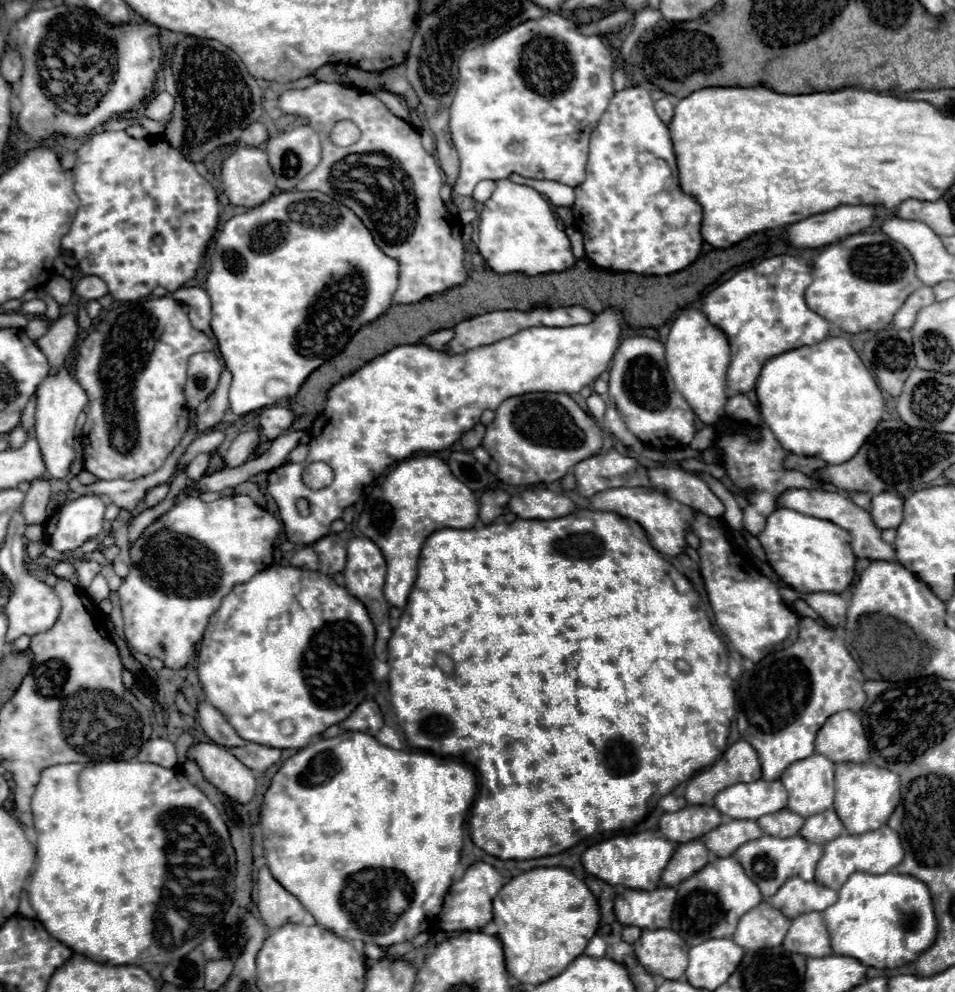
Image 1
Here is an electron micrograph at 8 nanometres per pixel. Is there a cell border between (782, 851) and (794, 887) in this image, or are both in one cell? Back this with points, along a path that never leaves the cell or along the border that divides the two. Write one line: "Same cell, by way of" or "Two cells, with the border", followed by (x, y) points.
Two cells, with the border (769, 900), (790, 877), (796, 876), (806, 881), (815, 880)

